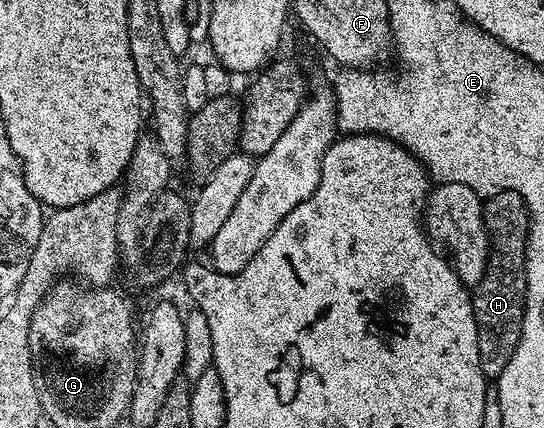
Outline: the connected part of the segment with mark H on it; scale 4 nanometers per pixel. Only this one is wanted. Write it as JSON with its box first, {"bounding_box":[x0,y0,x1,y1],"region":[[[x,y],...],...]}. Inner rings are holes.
{"bounding_box":[471,191,528,378],"region":[[[498,191],[484,201],[484,226],[488,232],[488,266],[484,278],[471,290],[474,319],[478,323],[478,355],[485,378],[500,376],[518,347],[526,295],[528,204],[518,191]]]}

